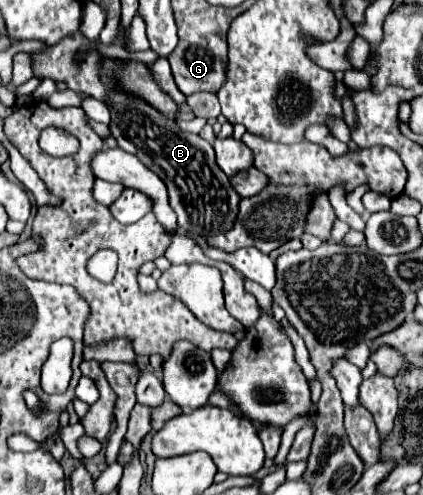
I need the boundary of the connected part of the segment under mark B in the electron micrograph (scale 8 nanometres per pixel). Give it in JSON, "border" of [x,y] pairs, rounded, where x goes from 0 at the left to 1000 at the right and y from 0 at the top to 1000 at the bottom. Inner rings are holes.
{"border":[[[265,115],[241,119],[241,131],[236,131],[241,168],[251,176],[251,216],[260,220],[260,253],[255,257],[270,273],[270,281],[279,281],[279,297],[303,309],[317,309],[345,337],[355,337],[392,370],[402,418],[421,434],[421,459],[440,463],[430,471],[449,467],[449,471],[459,471],[459,479],[463,475],[492,479],[492,475],[515,475],[515,471],[544,467],[544,459],[553,459],[553,442],[563,434],[567,394],[544,374],[539,354],[515,337],[501,293],[463,269],[430,265],[421,257],[421,248],[411,248],[411,240],[397,240],[392,232],[383,232],[374,220],[364,220],[336,196],[322,196],[322,192],[303,188],[298,180],[288,180],[279,168],[279,147],[293,143],[298,131],[303,131],[303,119],[265,119]]]}

